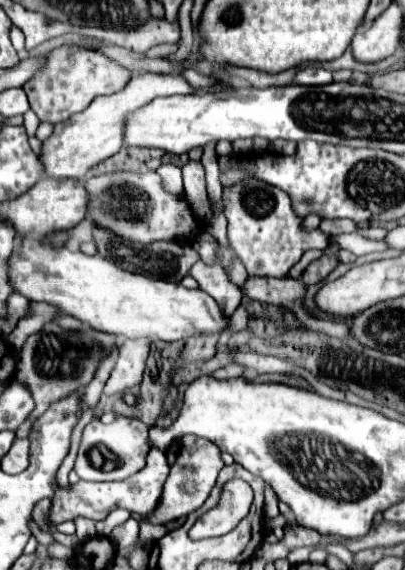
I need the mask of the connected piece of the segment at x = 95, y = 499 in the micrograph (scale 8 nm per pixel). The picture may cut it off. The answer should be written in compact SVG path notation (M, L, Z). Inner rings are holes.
M153 447L147 455L147 465L137 475L131 475L125 481L113 481L113 483L79 481L77 485L71 485L69 489L55 487L55 497L53 497L53 507L51 507L51 517L49 519L51 519L53 527L63 523L63 521L71 521L79 515L101 521L117 507L123 507L123 509L127 509L131 513L137 513L137 515L149 515L149 513L153 513L155 505L159 503L159 497L161 497L163 483L165 483L167 475L169 475L167 457L165 457L163 451Z

